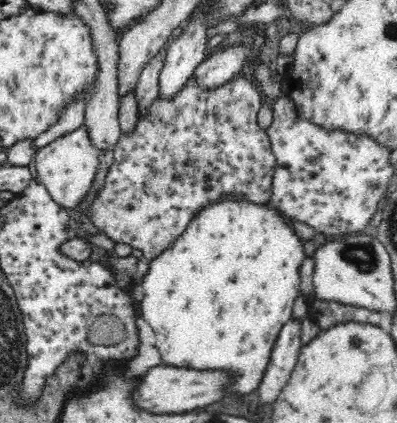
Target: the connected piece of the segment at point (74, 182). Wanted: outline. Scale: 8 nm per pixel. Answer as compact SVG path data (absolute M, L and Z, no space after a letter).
M85 124L36 150L34 165L37 178L45 185L52 199L66 210L82 203L98 171L100 152L90 141Z

